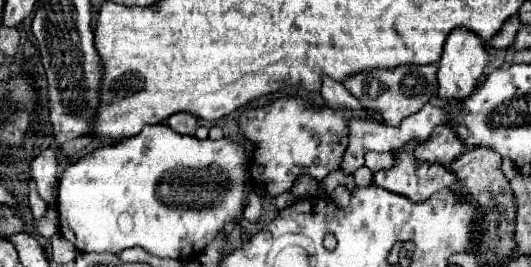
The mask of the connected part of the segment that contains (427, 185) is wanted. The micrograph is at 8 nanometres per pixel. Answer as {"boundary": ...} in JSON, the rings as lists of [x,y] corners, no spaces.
{"boundary":[[[405,142],[405,146],[401,146],[399,150],[393,152],[393,166],[387,170],[379,170],[373,174],[373,182],[389,192],[395,194],[403,194],[407,198],[411,198],[413,202],[423,202],[427,200],[431,194],[435,194],[441,188],[449,188],[455,186],[459,180],[455,178],[455,172],[441,166],[441,164],[429,164],[429,162],[417,162],[415,160],[415,148],[421,146],[423,142]]]}

